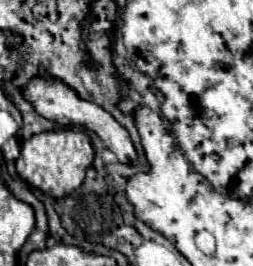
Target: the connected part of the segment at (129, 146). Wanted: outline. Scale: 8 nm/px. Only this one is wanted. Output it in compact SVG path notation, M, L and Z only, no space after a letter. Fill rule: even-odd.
M34 78L28 86L28 90L24 92L26 98L30 98L30 102L34 104L36 112L42 114L44 118L50 118L50 120L56 120L60 124L66 124L66 126L84 126L88 130L94 130L100 140L116 154L116 160L122 162L122 164L130 164L132 160L136 160L136 150L134 150L134 144L130 140L130 134L126 132L124 126L120 126L110 112L106 112L104 108L100 108L96 102L90 102L90 100L80 100L74 90L70 90L68 86L62 86L62 82L46 82L46 78Z

